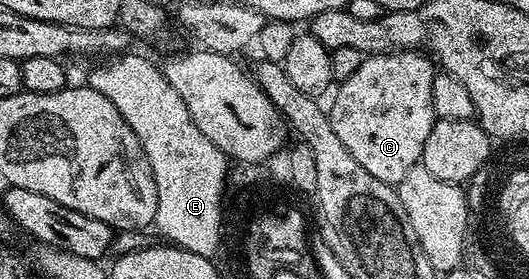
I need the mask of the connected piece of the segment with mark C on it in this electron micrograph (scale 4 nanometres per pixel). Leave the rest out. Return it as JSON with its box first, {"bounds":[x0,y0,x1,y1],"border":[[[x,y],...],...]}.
{"bounds":[328,51,438,187],"border":[[[420,51],[373,53],[350,79],[335,86],[336,98],[328,109],[334,135],[374,179],[395,187],[410,167],[421,164],[426,139],[438,120],[432,102],[437,72],[433,58]]]}

